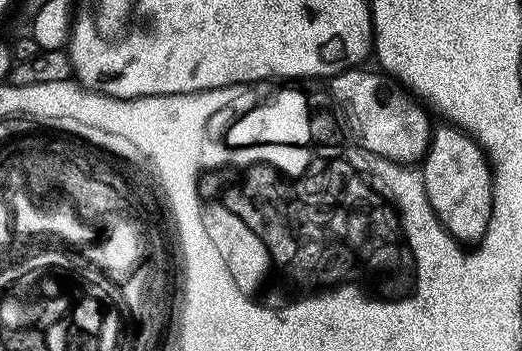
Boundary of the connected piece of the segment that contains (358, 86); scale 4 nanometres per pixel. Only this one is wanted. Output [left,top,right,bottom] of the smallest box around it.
[329,70,433,165]

